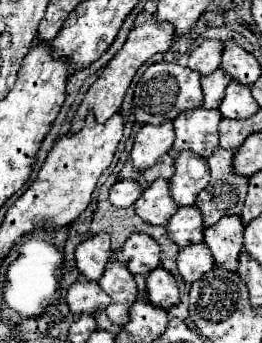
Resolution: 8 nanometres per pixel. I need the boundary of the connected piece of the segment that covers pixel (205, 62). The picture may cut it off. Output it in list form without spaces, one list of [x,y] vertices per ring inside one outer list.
[[[204,41],[200,43],[192,53],[190,53],[190,59],[188,59],[188,67],[202,73],[202,75],[208,75],[212,71],[216,71],[220,67],[220,53],[224,49],[224,43],[220,41]]]

